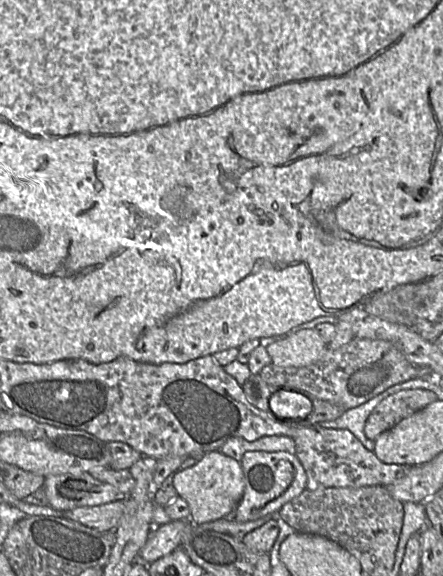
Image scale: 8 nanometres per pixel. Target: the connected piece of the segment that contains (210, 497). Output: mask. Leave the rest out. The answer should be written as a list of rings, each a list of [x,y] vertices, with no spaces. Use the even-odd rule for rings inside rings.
[[[211,451],[201,455],[192,467],[176,473],[173,485],[189,506],[190,521],[200,526],[224,518],[236,509],[244,494],[245,477],[241,462],[220,451]]]

